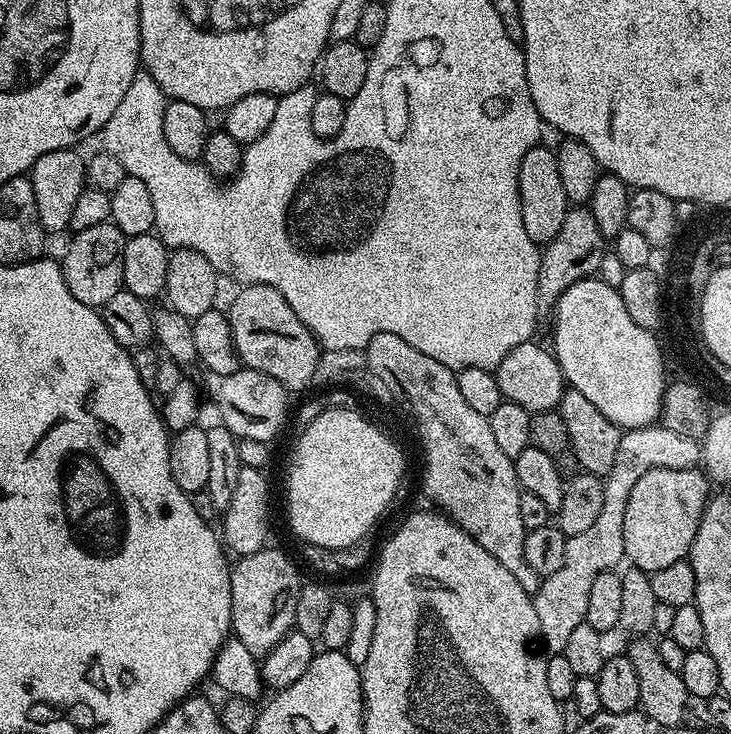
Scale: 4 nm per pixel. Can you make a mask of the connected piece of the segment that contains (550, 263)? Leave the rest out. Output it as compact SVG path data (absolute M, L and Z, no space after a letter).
M584 206L569 207L566 222L562 222L562 230L554 234L549 244L543 245L540 254L540 269L538 270L537 309L541 313L551 313L555 309L558 298L574 282L595 277L600 271L600 259L606 251L606 237L598 230L598 222L594 222L592 213Z

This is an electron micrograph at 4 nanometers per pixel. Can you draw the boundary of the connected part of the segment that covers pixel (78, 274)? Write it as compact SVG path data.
M112 221L90 226L87 230L75 233L64 258L60 260L63 280L70 294L83 305L102 308L104 304L123 289L122 250L125 248L125 236Z

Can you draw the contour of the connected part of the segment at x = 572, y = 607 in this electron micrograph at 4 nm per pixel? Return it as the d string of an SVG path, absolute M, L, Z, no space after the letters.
M662 426L630 428L621 435L614 466L610 466L608 475L603 477L604 501L598 519L583 534L567 537L564 565L554 570L554 574L543 577L540 589L532 596L534 614L538 614L540 638L549 653L563 653L572 631L584 623L590 586L594 583L594 578L598 578L600 572L613 571L617 567L616 563L625 559L622 522L630 490L634 490L634 482L638 482L642 474L655 468L696 468L701 460L702 448L697 441L682 434L674 434L674 430L666 430Z

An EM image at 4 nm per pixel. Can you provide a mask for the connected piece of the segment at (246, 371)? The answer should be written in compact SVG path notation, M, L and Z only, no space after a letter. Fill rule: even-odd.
M240 366L236 373L219 377L216 388L216 408L220 411L219 423L229 428L239 439L253 439L254 442L268 444L284 428L284 419L288 416L289 393L270 374L262 374L253 368Z

